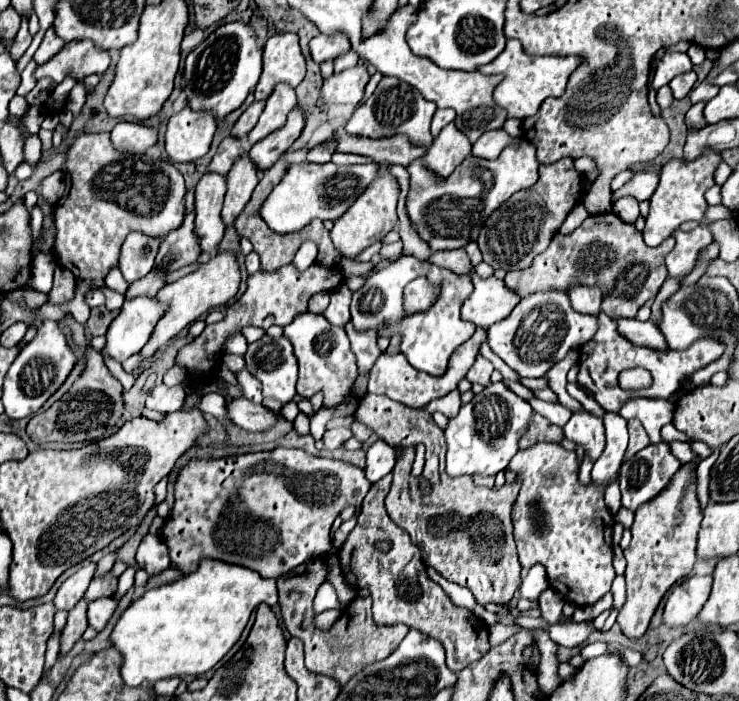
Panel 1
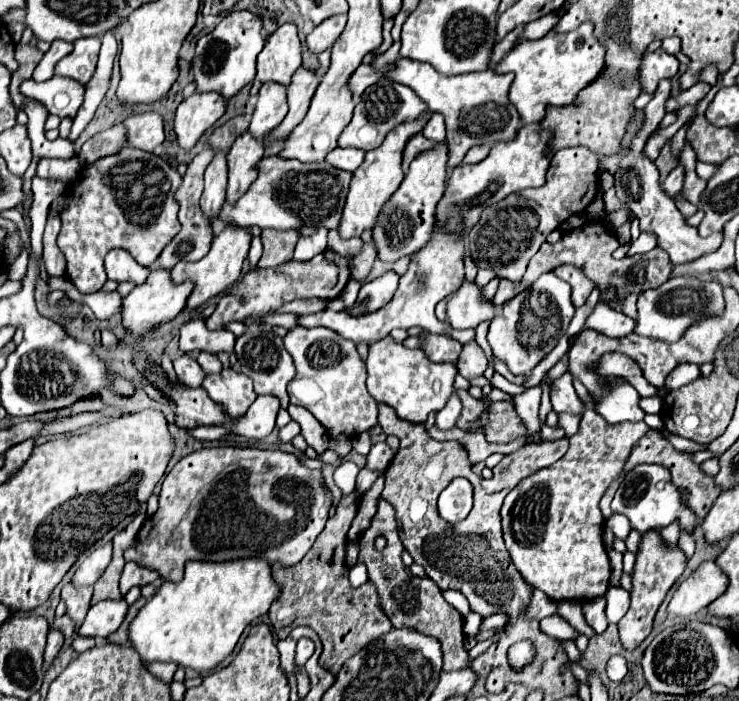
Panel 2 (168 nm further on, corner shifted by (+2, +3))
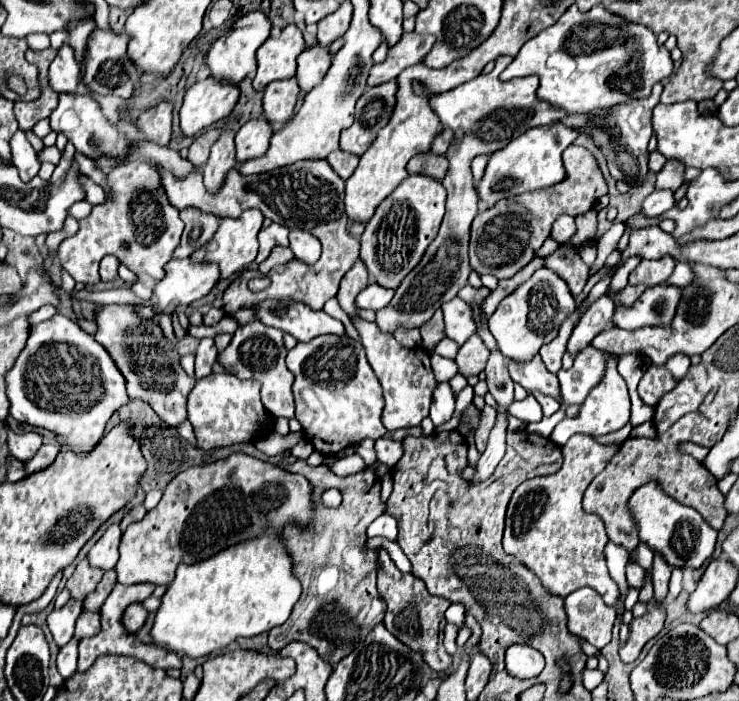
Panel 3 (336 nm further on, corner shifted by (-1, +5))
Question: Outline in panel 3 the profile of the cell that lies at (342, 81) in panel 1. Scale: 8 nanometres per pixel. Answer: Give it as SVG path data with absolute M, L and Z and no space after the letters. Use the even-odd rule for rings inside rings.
M405 33L397 45L393 45L387 53L387 59L383 63L375 63L371 67L367 85L379 85L383 81L395 79L403 69L419 63L423 55L433 47L431 35L415 35L415 33Z

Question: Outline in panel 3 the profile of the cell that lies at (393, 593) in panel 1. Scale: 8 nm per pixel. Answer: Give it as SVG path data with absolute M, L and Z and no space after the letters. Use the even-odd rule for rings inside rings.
M385 547L377 549L377 589L381 597L387 603L387 615L385 615L385 627L403 643L407 643L411 649L423 651L423 657L427 659L429 667L437 673L447 671L453 663L453 657L443 647L443 629L445 629L445 611L451 605L445 597L435 597L427 591L427 587L419 587L421 581L409 573L401 573L393 559L389 557Z

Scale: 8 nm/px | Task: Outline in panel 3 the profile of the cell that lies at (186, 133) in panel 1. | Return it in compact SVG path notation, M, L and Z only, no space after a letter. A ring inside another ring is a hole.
M213 77L197 81L185 93L185 101L179 111L181 131L187 137L201 133L219 119L227 117L239 97L239 87L231 83L219 83Z

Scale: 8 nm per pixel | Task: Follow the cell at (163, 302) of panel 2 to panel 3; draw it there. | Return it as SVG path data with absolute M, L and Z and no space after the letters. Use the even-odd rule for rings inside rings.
M171 259L165 265L165 277L153 287L153 297L157 297L155 309L171 315L177 307L185 307L205 297L217 281L219 267L211 263Z

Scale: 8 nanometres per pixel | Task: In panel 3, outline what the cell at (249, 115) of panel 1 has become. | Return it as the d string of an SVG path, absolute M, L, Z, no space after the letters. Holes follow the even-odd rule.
M209 129L209 131L205 131L205 133L201 133L195 141L193 141L193 145L189 147L189 161L191 163L195 163L197 167L201 167L201 165L205 165L207 163L207 159L209 159L209 151L211 151L211 145L217 141L217 137L223 133L223 129Z

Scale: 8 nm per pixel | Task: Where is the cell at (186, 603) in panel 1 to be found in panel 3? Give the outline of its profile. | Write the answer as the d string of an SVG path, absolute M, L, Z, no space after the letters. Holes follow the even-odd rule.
M267 531L267 535L259 537L257 541L237 543L235 547L227 547L227 551L221 551L219 555L213 555L207 561L179 565L175 581L167 587L167 593L161 597L161 605L153 619L151 637L157 645L177 655L187 655L191 659L207 657L213 651L225 649L239 637L253 637L273 629L275 625L285 623L299 595L301 583L291 571L291 559L285 553L281 537L271 535L271 531Z

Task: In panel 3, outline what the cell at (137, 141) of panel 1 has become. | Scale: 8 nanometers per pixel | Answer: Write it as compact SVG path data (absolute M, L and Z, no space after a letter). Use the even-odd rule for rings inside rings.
M159 103L145 113L139 115L135 121L139 133L157 145L167 145L171 139L171 111L173 103Z

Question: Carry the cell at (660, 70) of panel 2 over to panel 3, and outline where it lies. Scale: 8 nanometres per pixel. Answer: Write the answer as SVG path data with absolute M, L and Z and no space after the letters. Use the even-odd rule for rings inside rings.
M571 5L557 23L521 47L513 63L501 73L501 79L537 75L539 101L570 114L587 113L651 95L653 85L667 79L673 67L671 53L663 45L657 45L657 37L643 25L627 23L601 5L587 13Z

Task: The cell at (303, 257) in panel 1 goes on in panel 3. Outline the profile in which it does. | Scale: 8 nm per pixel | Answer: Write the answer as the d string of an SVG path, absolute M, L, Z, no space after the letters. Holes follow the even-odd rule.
M293 229L289 235L289 247L295 257L305 263L315 263L321 257L321 241L311 231Z

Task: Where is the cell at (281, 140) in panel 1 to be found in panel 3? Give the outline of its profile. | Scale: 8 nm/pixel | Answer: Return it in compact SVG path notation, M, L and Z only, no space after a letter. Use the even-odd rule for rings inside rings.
M311 47L299 55L297 75L295 75L301 89L299 101L303 101L303 97L323 81L323 77L329 71L329 65L331 65L331 55L327 47Z

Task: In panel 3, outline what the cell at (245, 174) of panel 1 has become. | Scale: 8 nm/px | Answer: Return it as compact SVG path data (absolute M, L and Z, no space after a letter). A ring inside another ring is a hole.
M253 119L247 121L235 135L235 147L237 147L237 163L245 163L249 159L257 159L267 153L269 139L273 135L273 127L265 119Z

